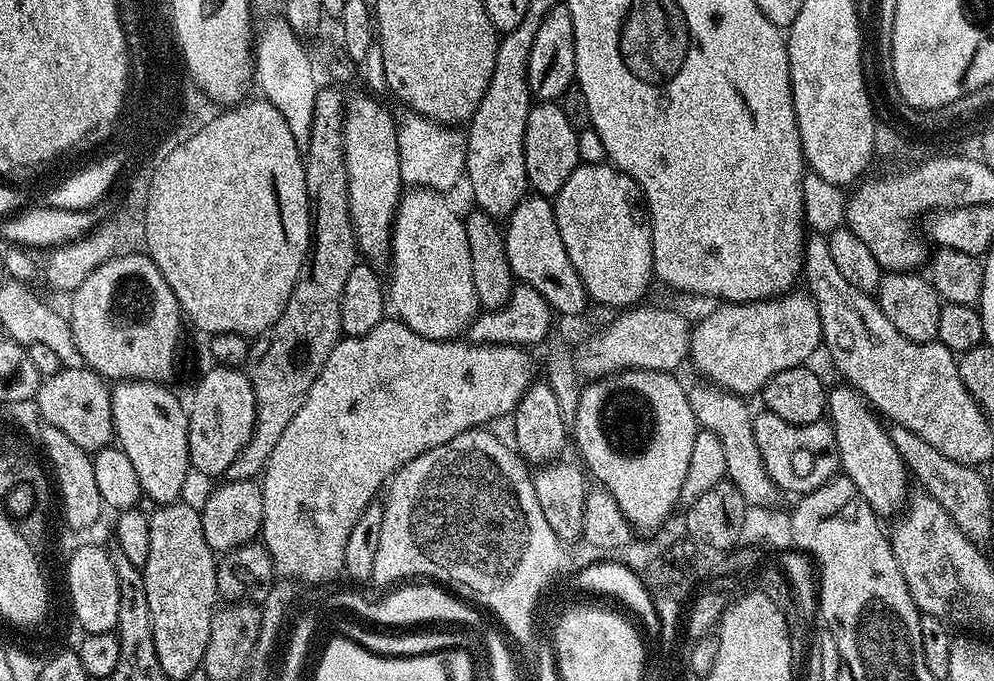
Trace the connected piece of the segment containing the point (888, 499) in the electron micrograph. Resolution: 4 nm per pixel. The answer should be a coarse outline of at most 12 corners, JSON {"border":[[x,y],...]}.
{"border":[[857,388],[828,392],[843,475],[881,517],[910,473]]}

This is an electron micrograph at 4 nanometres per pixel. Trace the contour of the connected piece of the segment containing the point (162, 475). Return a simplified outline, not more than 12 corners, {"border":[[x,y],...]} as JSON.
{"border":[[151,380],[111,385],[115,443],[141,493],[175,504],[188,412]]}

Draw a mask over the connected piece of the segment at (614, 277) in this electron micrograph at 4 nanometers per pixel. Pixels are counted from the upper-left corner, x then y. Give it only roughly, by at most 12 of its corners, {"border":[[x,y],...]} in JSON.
{"border":[[580,164],[554,198],[589,297],[641,303],[653,283],[640,188]]}

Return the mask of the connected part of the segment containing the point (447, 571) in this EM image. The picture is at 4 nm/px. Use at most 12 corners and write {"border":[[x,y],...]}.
{"border":[[488,430],[391,477],[371,583],[439,582],[532,636],[563,566]]}

